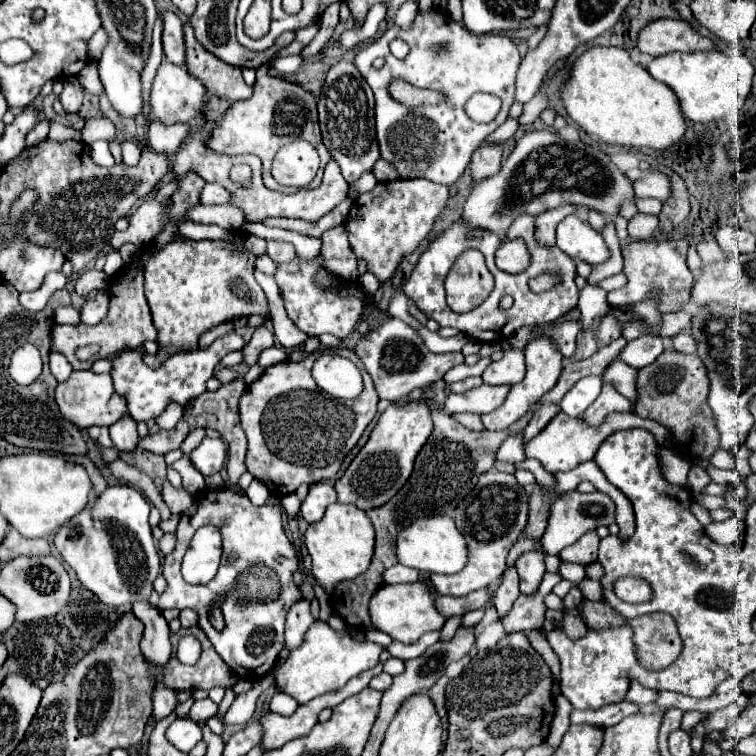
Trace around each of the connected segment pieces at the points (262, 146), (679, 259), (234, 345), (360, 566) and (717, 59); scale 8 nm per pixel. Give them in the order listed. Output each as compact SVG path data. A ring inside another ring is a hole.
M263 66L257 70L257 78L253 84L253 96L247 100L233 102L227 108L223 120L215 122L213 128L209 130L207 148L211 148L217 154L255 154L255 156L259 156L263 162L265 186L269 190L289 192L289 188L285 188L273 180L269 170L271 170L271 160L273 160L275 152L281 146L285 146L285 142L291 142L295 138L305 138L307 142L311 142L319 150L319 156L321 156L319 176L313 180L313 184L309 184L309 188L317 188L321 184L321 178L323 178L323 168L331 160L331 154L327 152L327 148L321 142L315 96L293 82L271 76L269 66Z
M661 240L661 242L629 242L623 246L623 274L627 276L627 284L621 290L607 293L607 302L613 308L621 308L625 304L635 304L647 298L651 290L661 290L661 304L659 310L663 312L677 312L681 310L691 294L691 286L695 282L691 270L687 268L687 248L689 244L685 240ZM649 266L649 276L647 274Z
M233 330L233 332L227 332L227 334L219 336L205 350L203 348L179 350L157 370L151 370L147 364L143 364L143 360L141 360L143 352L141 350L119 352L113 358L113 370L111 370L113 386L115 386L115 392L119 392L119 396L123 396L127 400L127 410L137 422L139 420L151 420L151 418L157 418L159 414L163 414L171 402L175 402L179 406L185 406L189 400L201 396L207 390L205 384L213 376L213 370L215 370L217 362L227 352L241 350L243 346L245 346L245 340Z
M333 502L327 508L323 520L309 524L305 532L305 546L313 558L311 572L327 592L331 592L339 582L351 580L367 570L373 556L373 544L375 532L371 520L365 516L363 510L355 508L353 504Z
M717 50L671 52L661 58L653 58L653 62L647 66L647 72L675 92L685 118L701 124L719 120L727 112L743 108L753 78L753 66L745 54L729 58Z

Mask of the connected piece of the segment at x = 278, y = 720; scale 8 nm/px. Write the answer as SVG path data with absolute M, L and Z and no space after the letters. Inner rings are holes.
M379 662L375 668L371 668L371 670L367 670L367 672L361 672L357 678L353 678L351 682L347 682L343 688L331 690L331 692L327 692L327 694L323 694L323 696L317 696L317 698L313 698L311 702L299 706L293 716L287 716L287 718L285 718L285 716L279 716L279 714L273 714L273 712L267 714L267 716L263 716L263 718L259 720L259 722L263 724L263 740L261 740L261 744L265 746L265 750L275 750L275 748L281 748L287 740L295 740L295 738L307 736L307 734L313 730L313 726L317 724L317 716L319 716L319 712L321 712L323 708L335 708L335 706L341 704L345 698L353 696L355 692L361 692L363 688L367 688L367 684L371 682L371 678L377 676L377 674L381 674L381 672L383 672L383 664Z

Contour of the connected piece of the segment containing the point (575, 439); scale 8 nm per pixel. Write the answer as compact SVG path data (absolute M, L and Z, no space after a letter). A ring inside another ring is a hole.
M559 412L559 414L525 446L525 456L539 460L541 466L543 466L547 472L551 472L551 474L563 472L563 470L571 470L571 468L575 468L575 466L581 464L581 462L593 460L593 456L595 456L595 452L597 452L601 440L605 440L611 432L635 427L649 430L649 432L655 436L659 445L664 445L665 443L668 445L668 442L670 442L672 438L672 433L661 424L650 419L641 418L632 412L617 412L617 414L611 414L611 416L607 416L607 420L605 420L599 428L591 428L591 426L587 426L587 424L583 426L583 422L581 422L579 418L569 418L567 414Z

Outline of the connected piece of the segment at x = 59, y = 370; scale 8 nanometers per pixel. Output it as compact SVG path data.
M53 352L51 372L53 372L53 376L55 376L59 382L67 380L67 376L69 376L69 362L67 362L67 358L65 358L65 356L61 356L59 352Z

